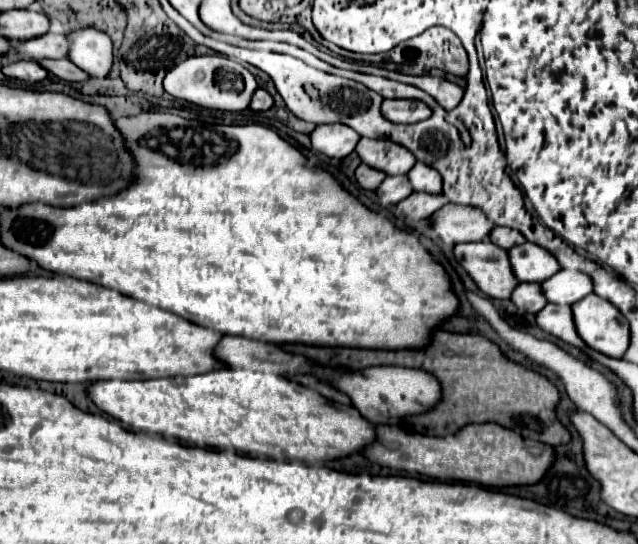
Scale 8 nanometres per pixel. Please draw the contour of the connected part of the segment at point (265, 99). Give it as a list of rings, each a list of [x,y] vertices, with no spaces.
[[[257,88],[255,96],[253,96],[253,100],[251,100],[251,110],[255,110],[255,112],[263,112],[263,110],[269,110],[271,106],[273,106],[273,98],[271,98],[271,94],[269,94],[267,90],[263,90],[263,88]]]

